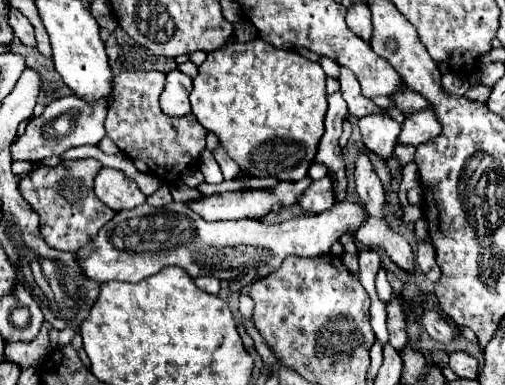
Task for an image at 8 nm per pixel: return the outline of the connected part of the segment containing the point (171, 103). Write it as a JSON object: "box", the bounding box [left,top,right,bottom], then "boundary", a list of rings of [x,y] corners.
{"box":[159,70,191,116],"boundary":[[[179,70],[169,72],[167,82],[165,82],[165,90],[159,96],[159,106],[161,106],[163,114],[167,114],[167,116],[191,114],[189,94],[191,94],[191,78]]]}

